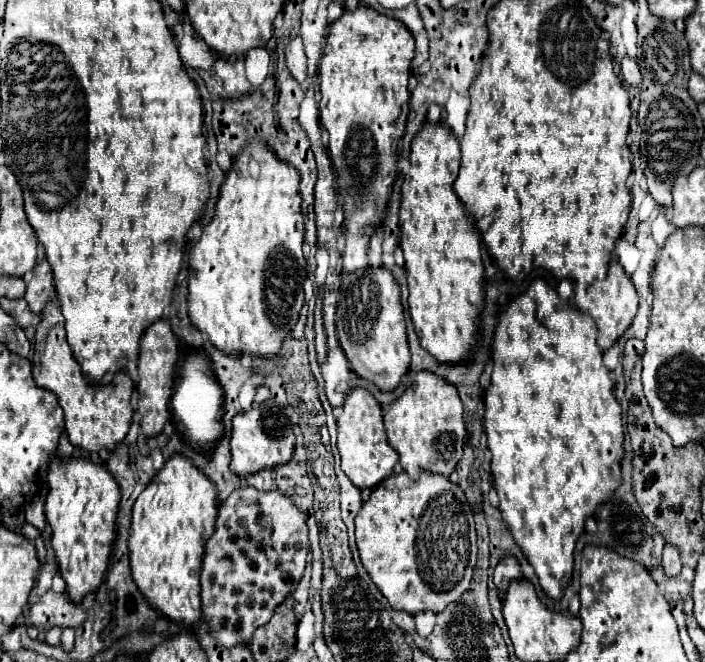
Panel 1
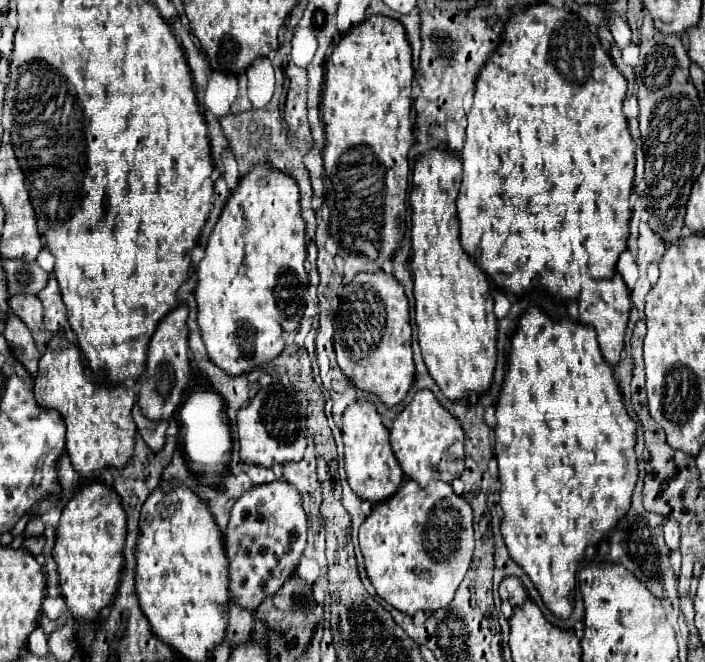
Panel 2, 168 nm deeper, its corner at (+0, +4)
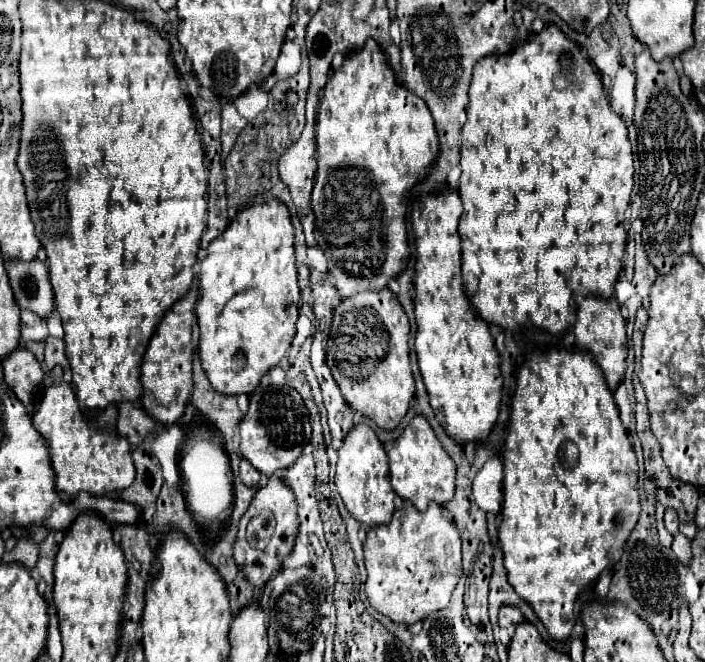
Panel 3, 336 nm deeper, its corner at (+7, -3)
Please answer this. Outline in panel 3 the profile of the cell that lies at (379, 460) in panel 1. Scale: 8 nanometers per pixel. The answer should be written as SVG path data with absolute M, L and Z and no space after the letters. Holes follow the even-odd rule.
M359 422L349 430L349 436L345 436L343 446L339 448L339 460L335 468L335 486L345 508L357 522L371 528L371 526L387 524L391 520L395 512L395 492L389 480L387 454L369 424Z

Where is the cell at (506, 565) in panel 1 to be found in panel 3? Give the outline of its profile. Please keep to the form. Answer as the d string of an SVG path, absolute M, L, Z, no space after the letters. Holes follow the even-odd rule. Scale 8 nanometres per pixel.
M503 604L499 608L499 626L501 628L507 628L511 624L519 624L523 622L523 614L519 612L517 606L511 606L511 604Z

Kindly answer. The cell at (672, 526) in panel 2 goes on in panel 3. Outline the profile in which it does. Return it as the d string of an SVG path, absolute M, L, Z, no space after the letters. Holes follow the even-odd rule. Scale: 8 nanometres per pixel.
M667 508L667 510L665 510L663 522L665 522L665 528L667 528L669 534L675 536L675 534L679 532L679 518L677 518L677 512L675 512L673 508Z

